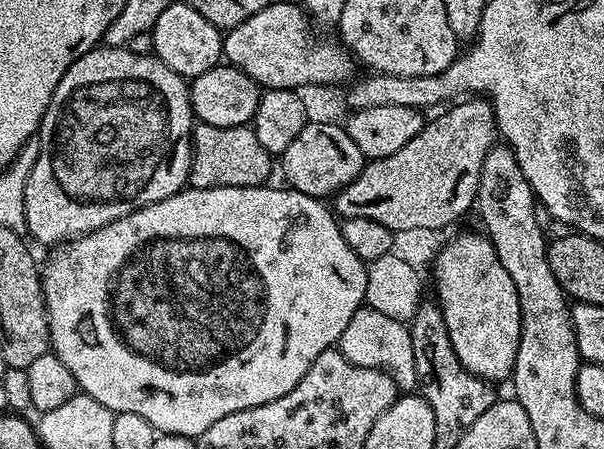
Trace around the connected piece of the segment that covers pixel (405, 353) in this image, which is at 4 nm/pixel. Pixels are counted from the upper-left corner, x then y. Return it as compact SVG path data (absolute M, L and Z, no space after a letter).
M361 307L354 311L350 323L346 323L346 331L342 331L338 348L342 356L358 367L381 369L389 373L397 390L412 391L417 388L412 330L405 322L390 319L390 315L382 315L382 311Z

